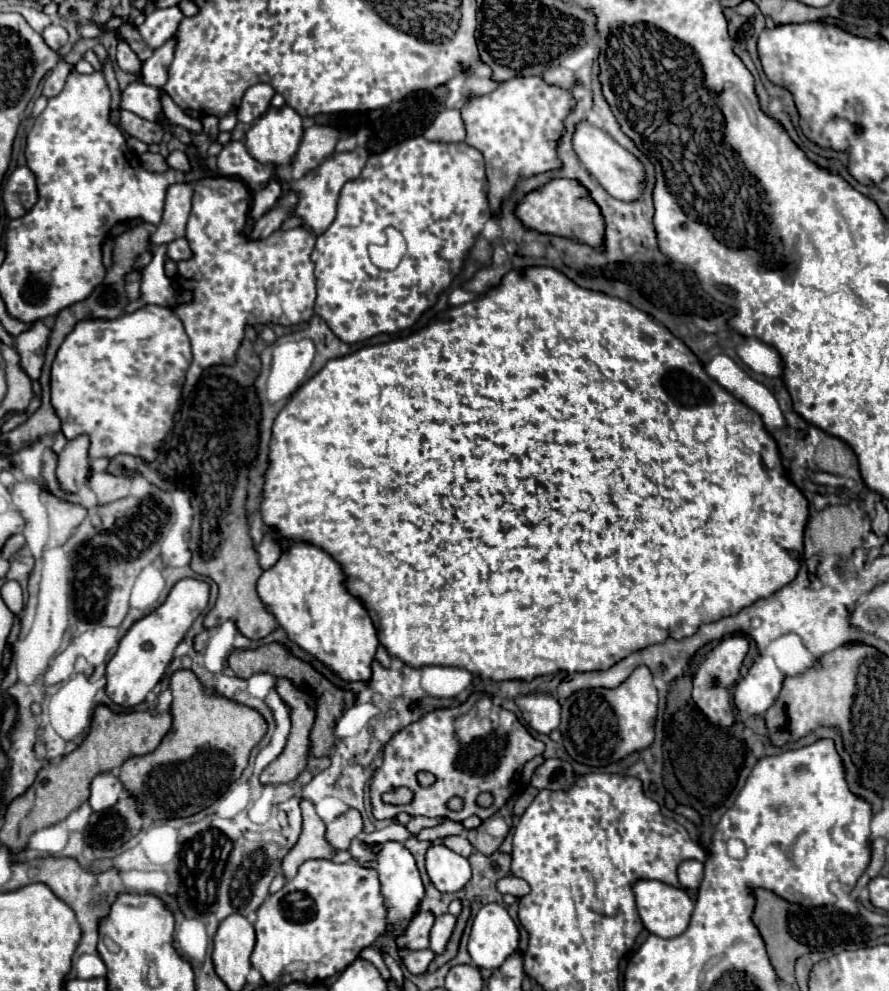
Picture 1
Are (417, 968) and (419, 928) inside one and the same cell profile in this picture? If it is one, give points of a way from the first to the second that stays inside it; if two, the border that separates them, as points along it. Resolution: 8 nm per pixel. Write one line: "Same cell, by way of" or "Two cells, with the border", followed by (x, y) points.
Two cells, with the border (398, 947), (410, 948), (411, 950), (418, 950), (429, 947)

